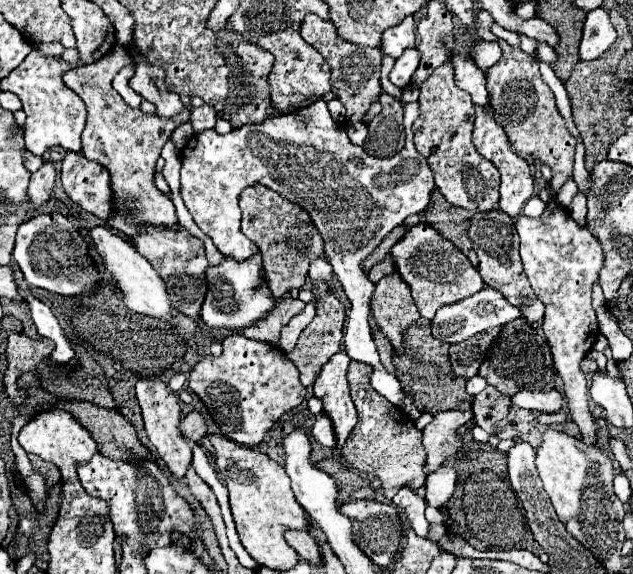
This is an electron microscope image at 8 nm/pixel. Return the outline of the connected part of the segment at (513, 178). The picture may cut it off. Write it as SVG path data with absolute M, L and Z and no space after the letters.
M475 105L475 127L473 127L473 145L477 147L477 151L489 159L501 173L501 199L499 199L499 207L511 215L517 217L523 209L523 205L531 199L533 195L533 175L531 175L531 165L527 163L527 159L519 157L517 151L513 151L511 141L507 139L505 129L495 121L495 111L491 105Z

